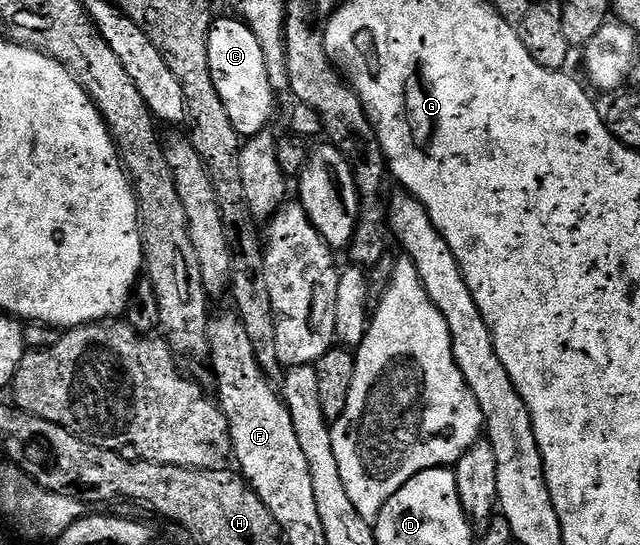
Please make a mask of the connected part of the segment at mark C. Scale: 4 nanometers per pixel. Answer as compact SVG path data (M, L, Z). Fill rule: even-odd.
M237 17L213 20L208 37L208 69L216 85L216 93L220 93L220 101L224 101L224 109L228 109L228 117L239 136L259 135L271 126L276 89L268 81L260 41L256 41L247 23Z

